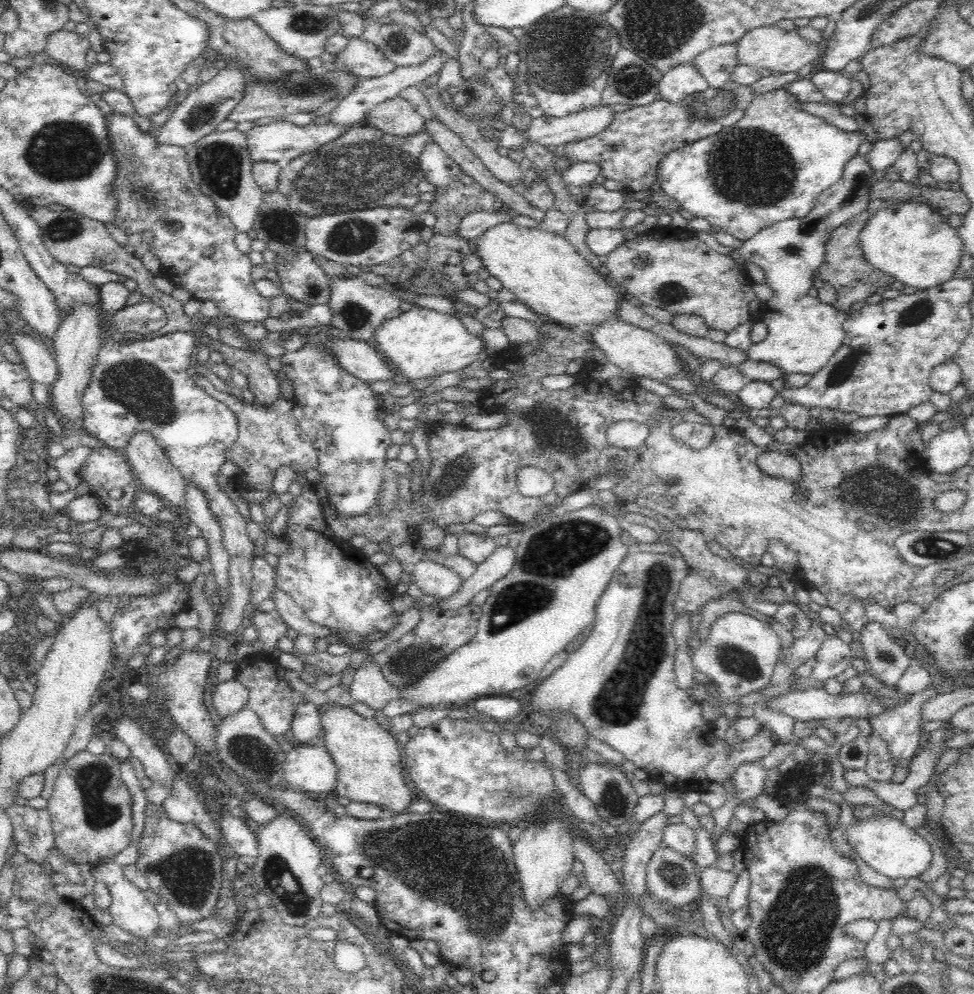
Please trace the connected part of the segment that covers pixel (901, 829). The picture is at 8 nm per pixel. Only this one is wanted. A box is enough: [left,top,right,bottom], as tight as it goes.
[844,814,932,882]

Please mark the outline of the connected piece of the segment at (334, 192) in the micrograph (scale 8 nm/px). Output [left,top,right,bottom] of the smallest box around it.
[277,125,436,218]

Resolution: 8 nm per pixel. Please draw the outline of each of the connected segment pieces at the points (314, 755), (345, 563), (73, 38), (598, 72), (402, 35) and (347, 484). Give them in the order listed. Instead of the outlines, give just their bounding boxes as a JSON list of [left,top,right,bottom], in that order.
[[282,746,337,792],[275,488,399,637],[44,29,91,74],[517,5,621,118],[361,8,435,67],[278,347,391,518]]

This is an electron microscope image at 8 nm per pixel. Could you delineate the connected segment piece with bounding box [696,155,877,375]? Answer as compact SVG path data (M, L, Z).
M854 156L848 162L842 180L828 188L804 218L776 222L742 241L739 248L722 245L713 234L696 232L696 236L713 251L730 258L736 252L746 263L759 266L766 273L767 285L774 294L762 302L758 312L761 320L767 324L769 333L761 343L751 343L747 349L750 359L775 364L788 375L800 372L813 375L843 343L843 324L847 313L839 312L831 304L822 303L817 297L809 297L807 292L813 287L815 273L825 258L825 246L832 233L846 221L852 220L854 215L870 208L870 190L876 182L864 156Z

